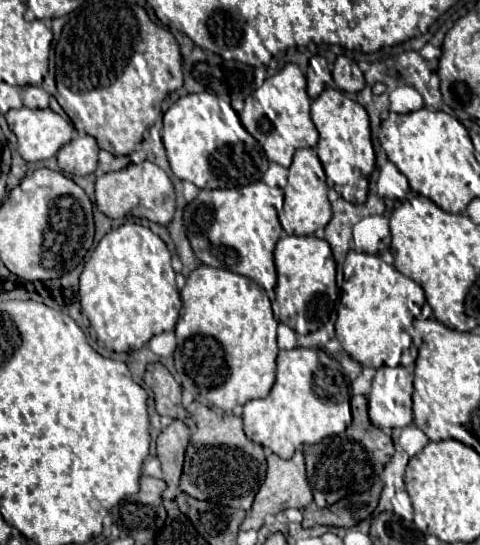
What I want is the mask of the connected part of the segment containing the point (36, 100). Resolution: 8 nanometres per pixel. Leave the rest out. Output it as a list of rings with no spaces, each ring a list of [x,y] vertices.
[[[22,87],[22,103],[30,109],[46,109],[49,107],[50,95],[42,87]]]

